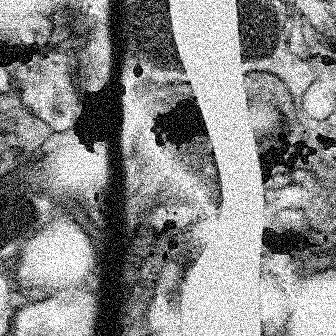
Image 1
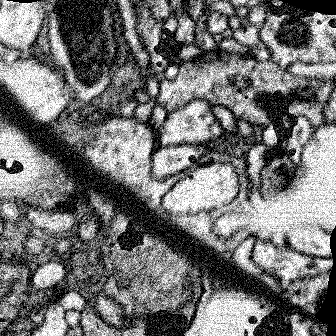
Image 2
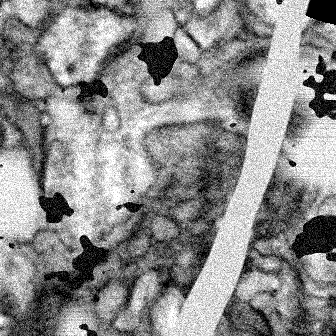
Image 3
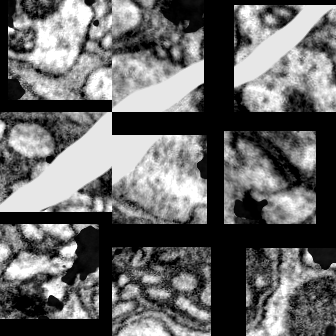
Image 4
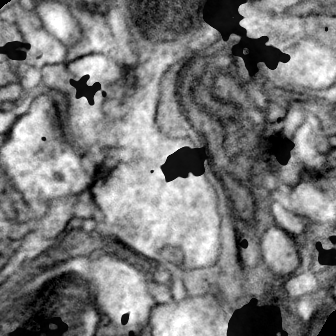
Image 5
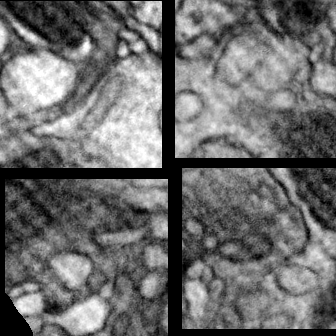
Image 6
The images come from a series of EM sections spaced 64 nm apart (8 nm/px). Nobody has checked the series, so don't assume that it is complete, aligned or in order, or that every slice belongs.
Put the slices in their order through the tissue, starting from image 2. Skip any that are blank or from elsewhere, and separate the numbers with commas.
2, 6, 1, 3, 5, 4

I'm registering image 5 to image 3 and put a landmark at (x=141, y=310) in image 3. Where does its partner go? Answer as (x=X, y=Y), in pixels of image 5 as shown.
(x=303, y=225)

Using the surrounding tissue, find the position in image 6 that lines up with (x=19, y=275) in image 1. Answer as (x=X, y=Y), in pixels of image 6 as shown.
(x=15, y=58)

